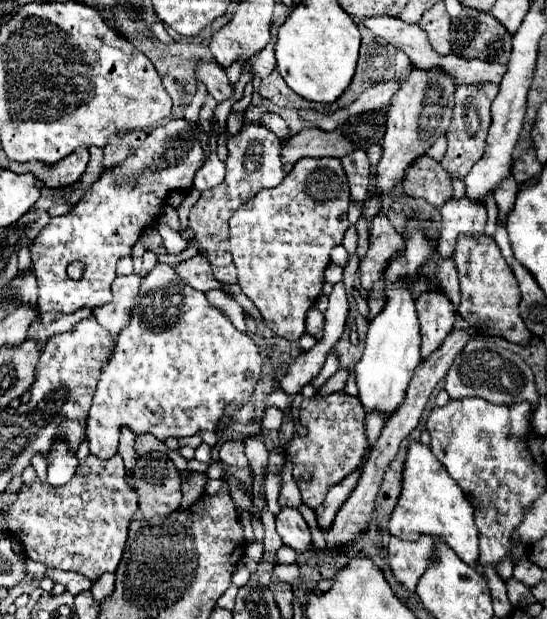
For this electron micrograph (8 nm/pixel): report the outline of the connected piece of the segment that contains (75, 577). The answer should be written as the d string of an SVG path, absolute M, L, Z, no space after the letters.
M46 570L46 576L54 582L54 584L64 584L66 590L70 594L80 594L82 590L90 590L92 584L88 578L84 578L82 574L76 574L76 572L60 572L60 570Z

